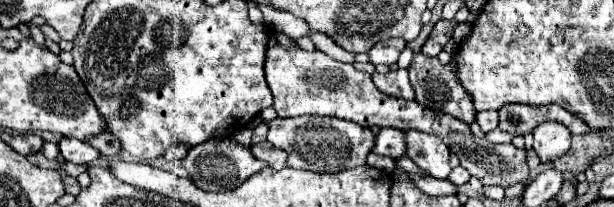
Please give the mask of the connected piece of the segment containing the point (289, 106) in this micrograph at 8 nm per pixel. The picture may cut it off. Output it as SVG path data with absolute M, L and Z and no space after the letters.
M270 30L268 34L268 56L264 60L264 74L268 88L272 90L274 96L272 108L280 118L320 114L320 116L336 116L362 126L380 126L382 130L376 136L376 144L372 152L390 158L404 156L404 132L400 130L418 130L426 134L436 134L448 144L452 152L458 154L460 164L472 176L482 180L482 184L498 184L506 188L516 182L524 184L528 180L524 150L514 148L512 144L492 144L484 138L468 136L468 132L472 132L470 126L462 124L454 116L436 114L428 108L422 108L416 100L408 102L402 98L386 96L374 86L372 78L366 72L358 72L352 64L338 62L320 50L306 52L280 30Z

